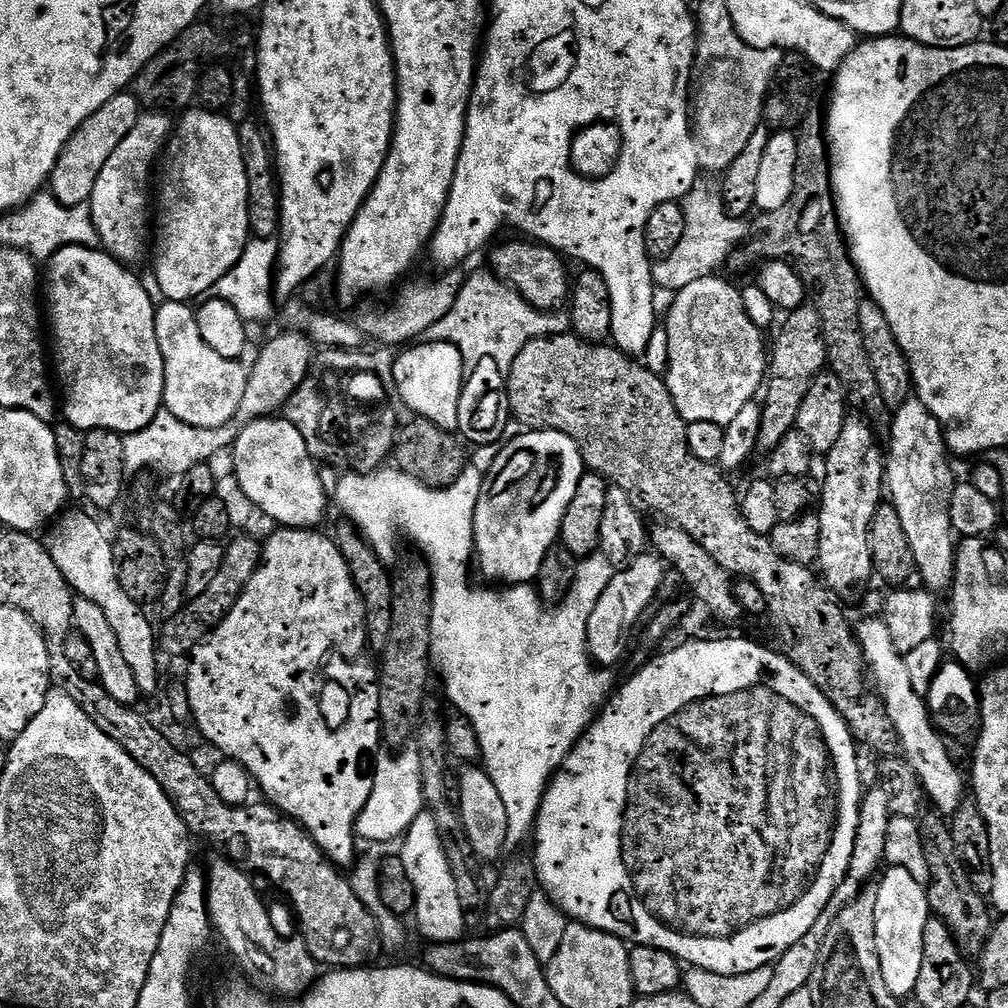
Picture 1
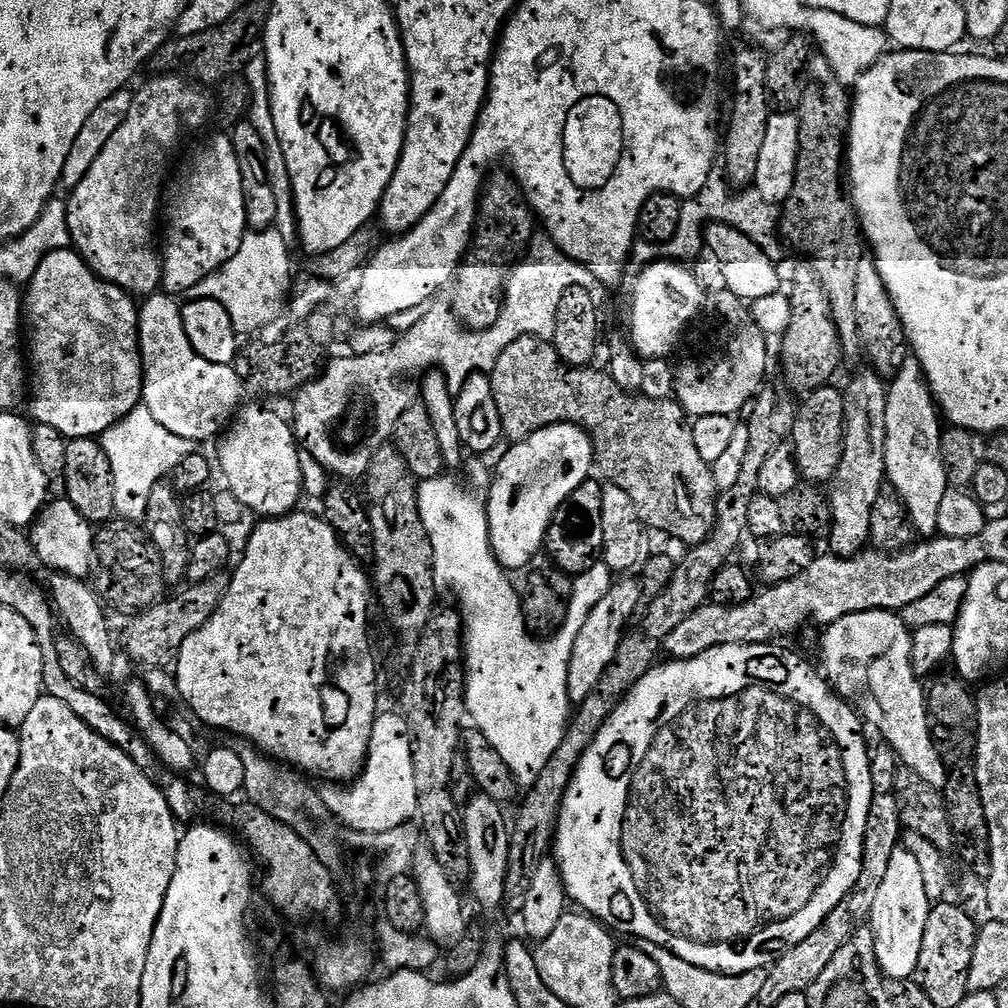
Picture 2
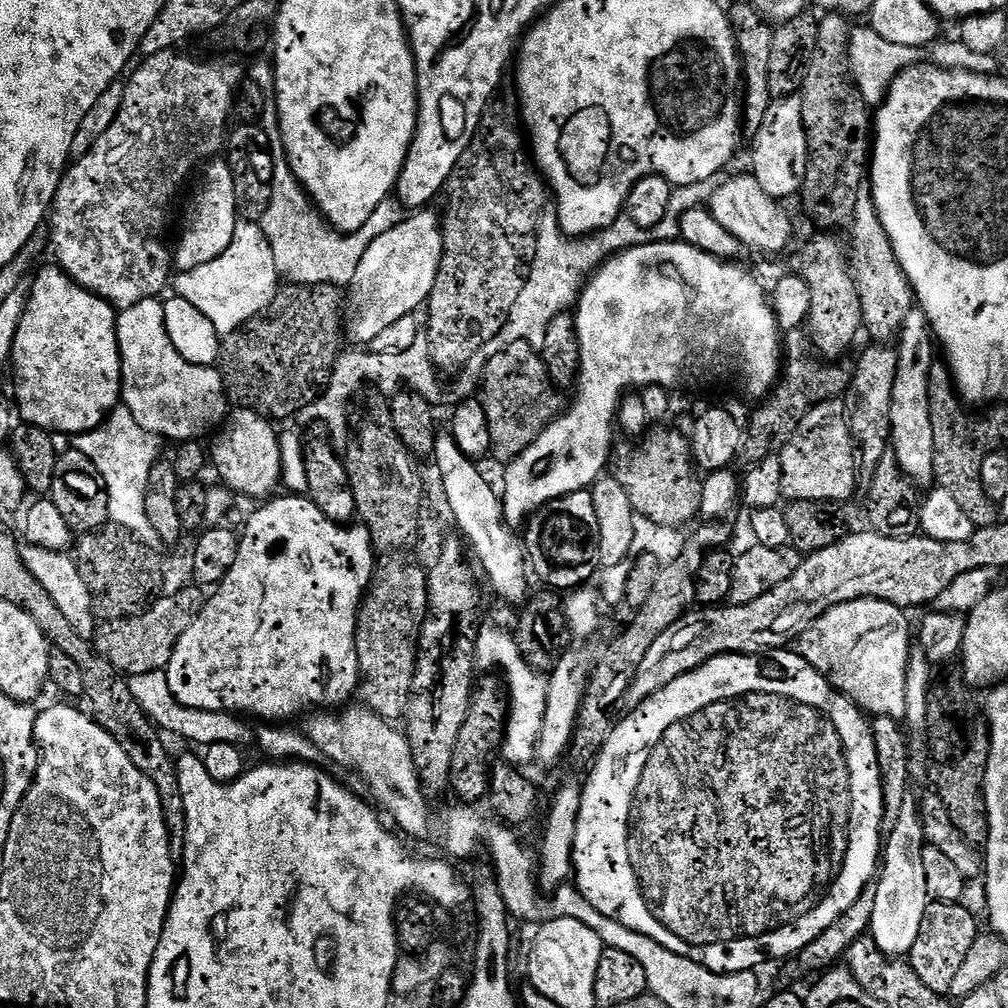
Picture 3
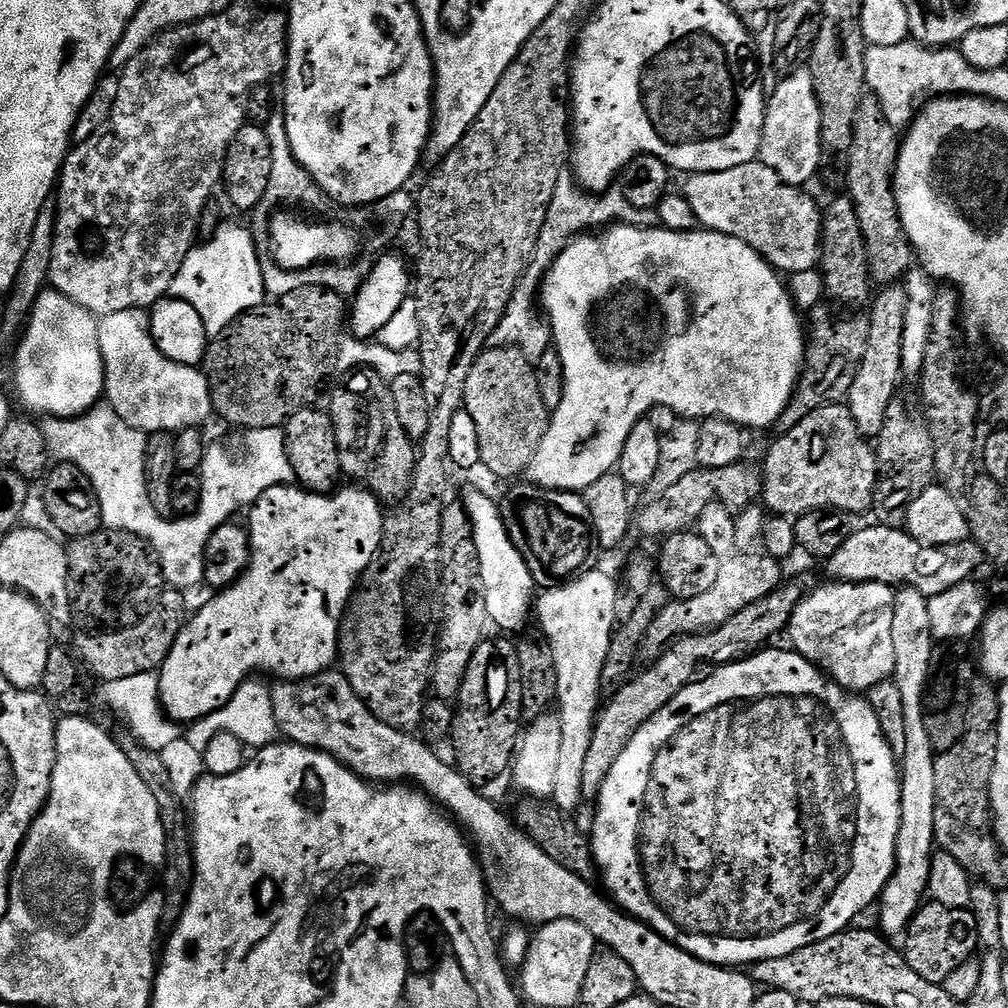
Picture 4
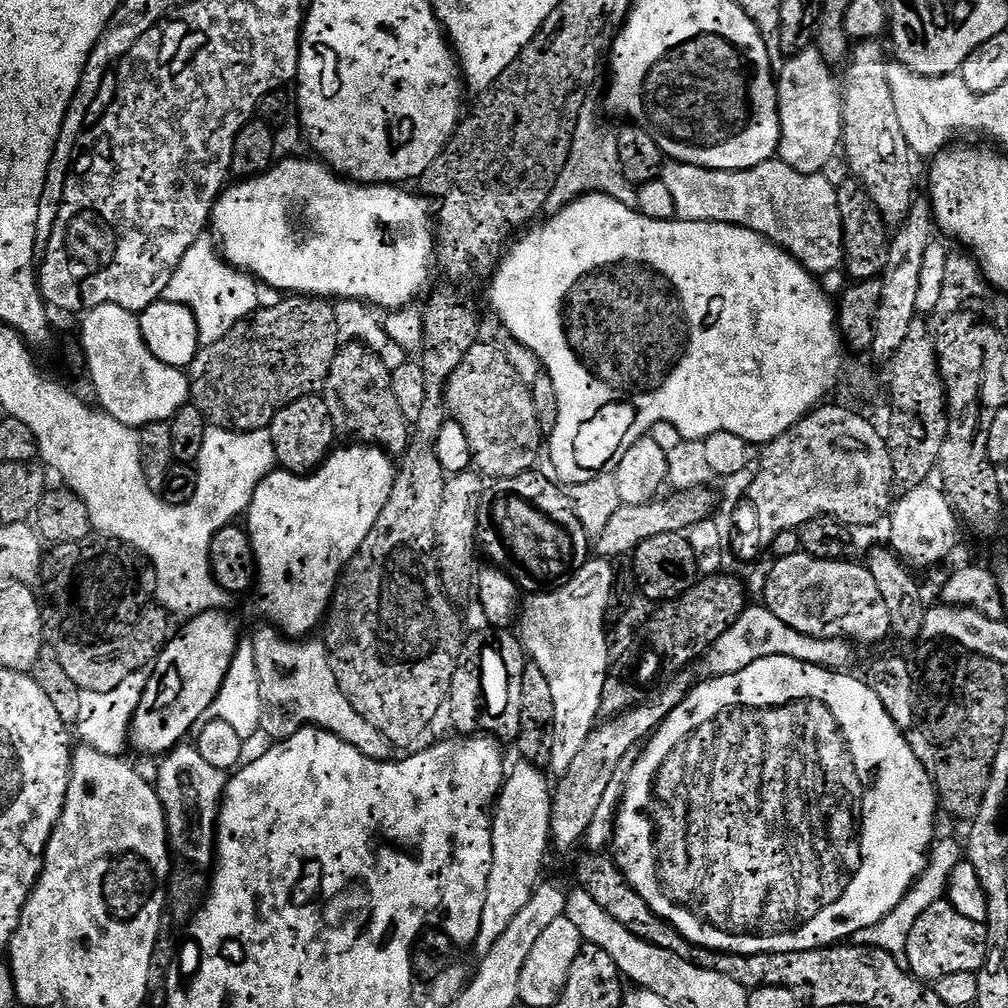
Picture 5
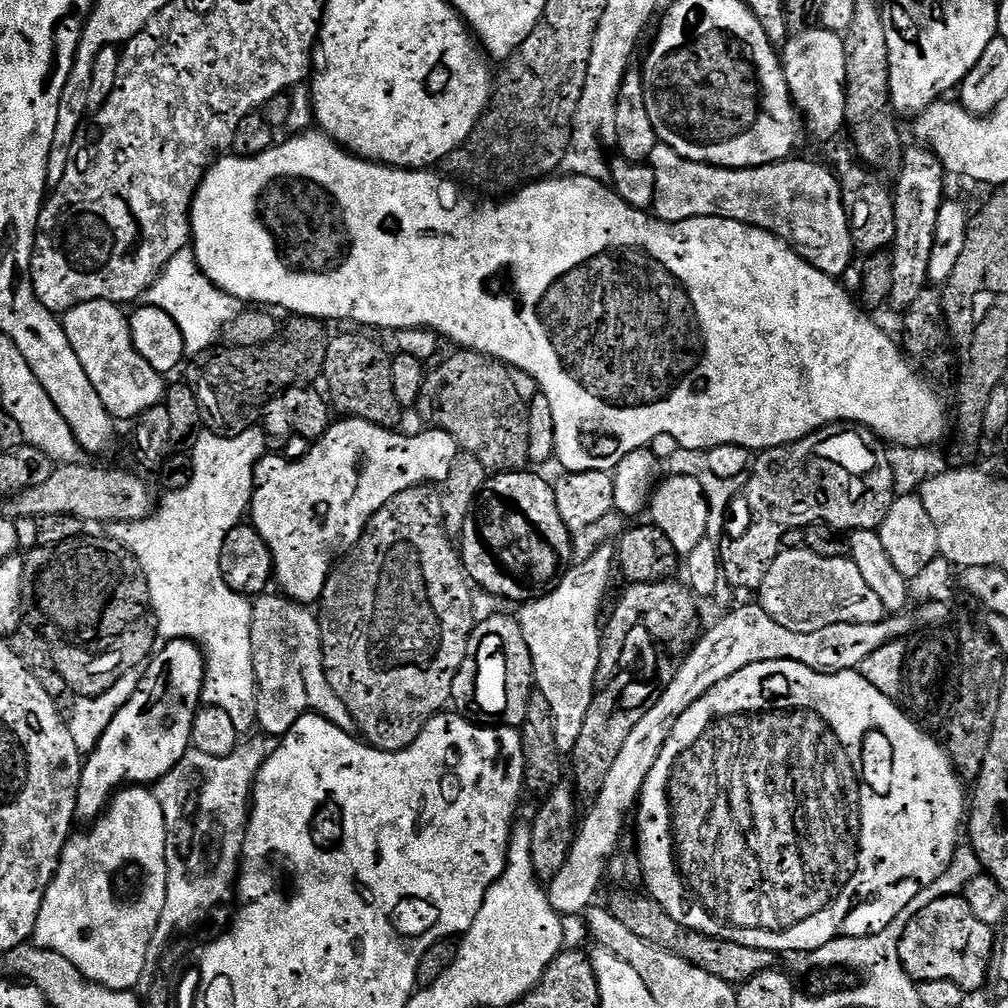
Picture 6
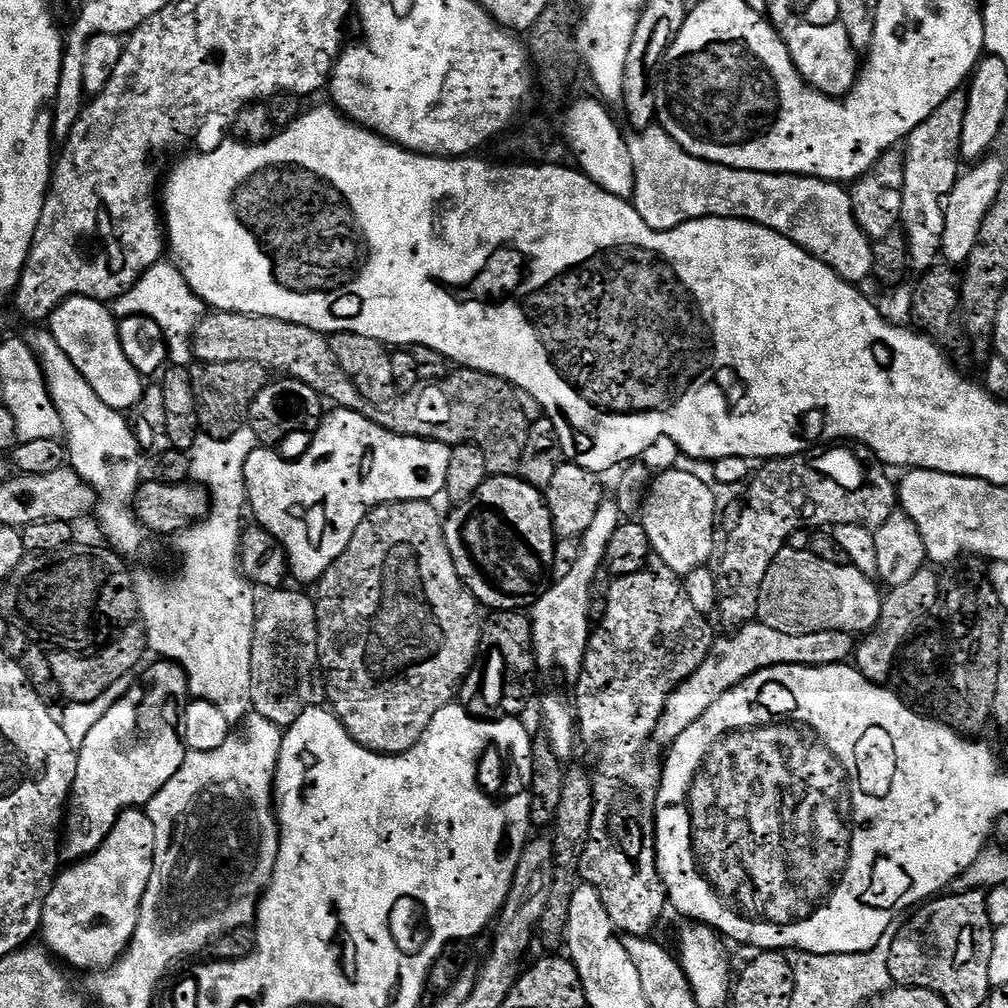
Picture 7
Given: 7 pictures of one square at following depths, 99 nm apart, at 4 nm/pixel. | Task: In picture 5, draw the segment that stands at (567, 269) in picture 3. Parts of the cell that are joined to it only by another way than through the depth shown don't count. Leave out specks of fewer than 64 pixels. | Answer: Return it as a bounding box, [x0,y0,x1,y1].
[547,102,638,214]

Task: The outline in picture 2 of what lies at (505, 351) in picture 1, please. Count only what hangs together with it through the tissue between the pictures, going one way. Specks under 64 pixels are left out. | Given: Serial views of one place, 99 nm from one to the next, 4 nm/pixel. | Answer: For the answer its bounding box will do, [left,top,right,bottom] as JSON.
[392,256,576,396]

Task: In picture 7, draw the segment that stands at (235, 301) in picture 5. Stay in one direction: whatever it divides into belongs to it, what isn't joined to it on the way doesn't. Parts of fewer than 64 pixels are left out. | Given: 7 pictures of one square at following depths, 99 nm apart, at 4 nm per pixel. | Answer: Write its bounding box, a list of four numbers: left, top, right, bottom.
[112,260,206,367]

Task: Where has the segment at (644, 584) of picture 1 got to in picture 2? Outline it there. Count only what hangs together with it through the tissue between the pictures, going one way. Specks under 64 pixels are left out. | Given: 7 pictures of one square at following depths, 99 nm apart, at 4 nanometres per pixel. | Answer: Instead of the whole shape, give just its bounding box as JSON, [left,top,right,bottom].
[568,578,642,705]

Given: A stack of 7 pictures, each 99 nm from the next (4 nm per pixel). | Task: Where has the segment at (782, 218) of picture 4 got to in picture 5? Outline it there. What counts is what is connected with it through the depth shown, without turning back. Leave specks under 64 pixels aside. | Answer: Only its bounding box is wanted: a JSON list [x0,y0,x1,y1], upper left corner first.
[662,158,844,274]

